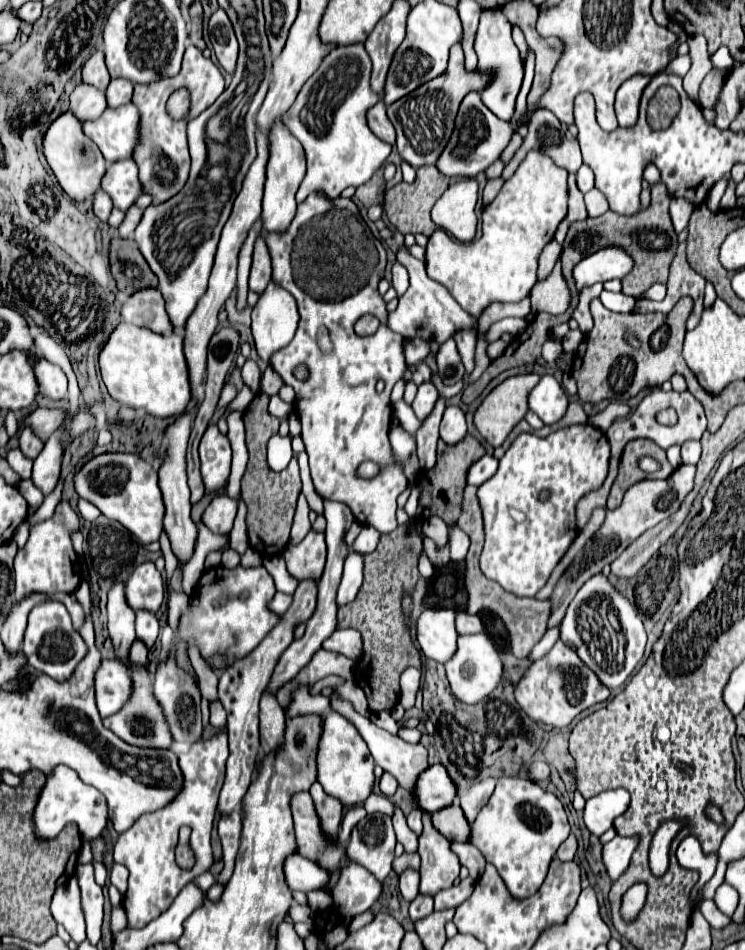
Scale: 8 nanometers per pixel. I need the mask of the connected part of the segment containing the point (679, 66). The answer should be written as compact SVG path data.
M678 55L668 66L668 72L676 74L676 76L684 76L689 71L691 60L689 55Z

